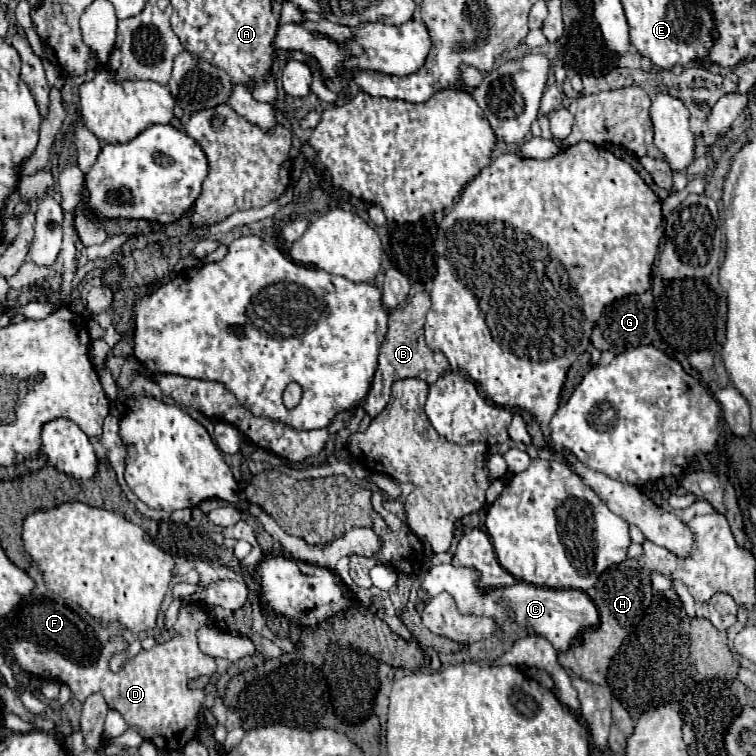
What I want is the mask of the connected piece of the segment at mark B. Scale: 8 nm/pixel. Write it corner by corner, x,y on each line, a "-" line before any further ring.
419,292
411,300
407,300
403,306
389,312
389,330
383,340
383,346
379,348
379,366
373,376
371,390
367,394
365,410
369,416
377,416
387,406
389,394
391,394
391,384
395,380
421,378
427,384
433,384
441,374
445,374
449,370
449,362
447,362
445,354
431,350
423,338
423,324
425,324
425,314
429,310
429,304
431,304
429,294

